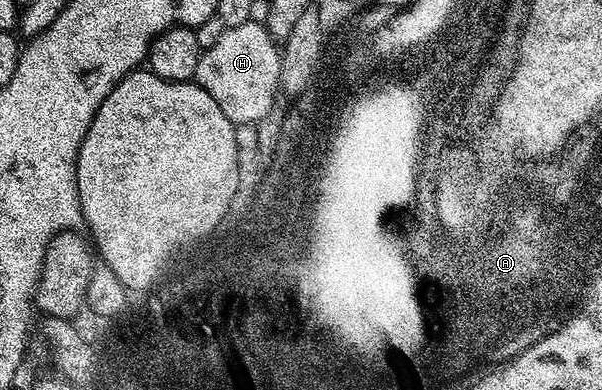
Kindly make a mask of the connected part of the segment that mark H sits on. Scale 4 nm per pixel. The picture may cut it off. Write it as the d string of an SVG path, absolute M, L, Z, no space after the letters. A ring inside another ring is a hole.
M257 19L249 20L241 27L226 28L223 35L219 35L219 43L202 52L195 83L203 87L203 91L207 91L211 99L215 99L215 103L219 103L223 115L227 115L227 119L233 122L234 126L246 125L252 120L263 119L275 108L276 101L273 100L279 96L281 89L281 54L278 42L274 41L264 24Z

